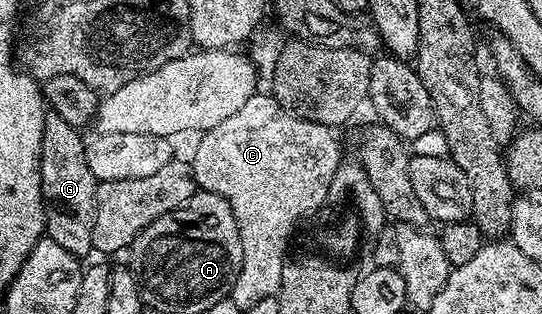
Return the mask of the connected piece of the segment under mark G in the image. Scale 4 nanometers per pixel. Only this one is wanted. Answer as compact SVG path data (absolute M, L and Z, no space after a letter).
M48 110L45 117L45 129L41 141L41 161L39 172L41 173L41 189L43 190L43 205L47 209L46 238L52 239L61 249L69 249L69 253L86 257L92 254L93 248L93 221L95 220L95 193L97 181L93 173L89 173L85 139L82 139L80 128L69 125L53 110Z

